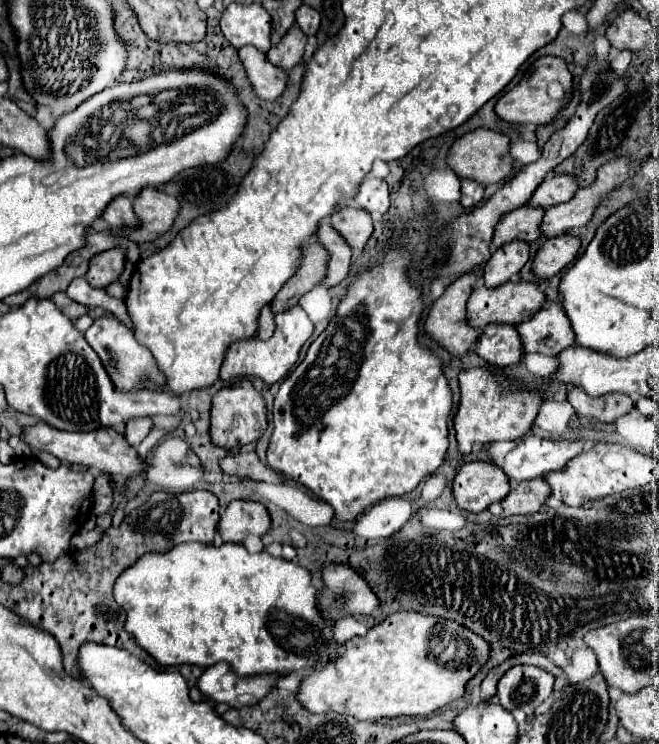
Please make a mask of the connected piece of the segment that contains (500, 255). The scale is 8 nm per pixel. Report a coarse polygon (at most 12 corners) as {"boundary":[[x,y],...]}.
{"boundary":[[512,241],[484,265],[484,285],[510,281],[530,259],[530,245]]}

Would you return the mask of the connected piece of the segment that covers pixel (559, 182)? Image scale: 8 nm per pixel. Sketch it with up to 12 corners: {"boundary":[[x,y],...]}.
{"boundary":[[570,175],[546,177],[530,207],[548,209],[568,201],[578,189]]}

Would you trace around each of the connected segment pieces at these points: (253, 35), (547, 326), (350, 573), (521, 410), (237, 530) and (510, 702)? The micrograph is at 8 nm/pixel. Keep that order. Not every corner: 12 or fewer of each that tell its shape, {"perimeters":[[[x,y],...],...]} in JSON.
{"perimeters":[[[230,3],[220,27],[236,49],[270,49],[272,19],[260,3]],[[560,303],[516,325],[524,353],[574,345]],[[326,565],[318,605],[328,621],[372,615],[376,595],[350,565]],[[486,369],[460,377],[458,451],[524,437],[542,403]],[[232,501],[218,521],[224,543],[264,535],[268,511],[258,501]],[[516,665],[498,683],[498,703],[526,717],[552,695],[554,675]]]}

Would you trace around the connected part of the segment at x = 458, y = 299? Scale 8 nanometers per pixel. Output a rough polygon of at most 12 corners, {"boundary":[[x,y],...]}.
{"boundary":[[482,267],[456,279],[434,301],[424,323],[428,339],[454,357],[478,333],[466,323],[466,301]]}

